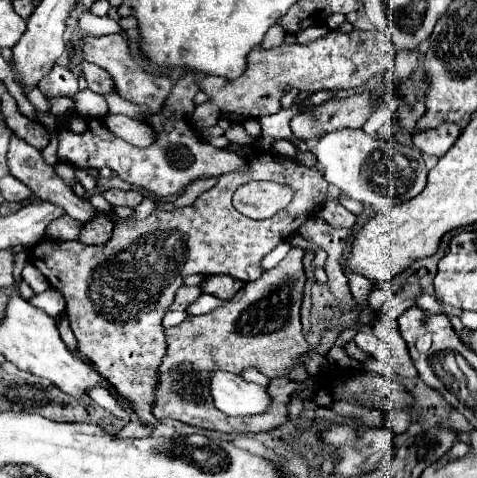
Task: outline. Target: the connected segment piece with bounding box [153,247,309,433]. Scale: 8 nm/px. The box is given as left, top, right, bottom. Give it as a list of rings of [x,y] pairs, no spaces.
[[[291,247],[287,257],[279,265],[265,271],[261,279],[249,281],[247,285],[243,285],[231,301],[223,303],[211,313],[205,313],[199,317],[187,317],[179,325],[165,329],[166,353],[159,366],[160,385],[157,389],[157,403],[153,407],[153,413],[157,415],[157,419],[171,417],[187,425],[195,425],[203,429],[217,429],[223,433],[263,433],[263,431],[277,429],[287,421],[289,413],[263,411],[253,417],[229,417],[217,411],[217,407],[213,407],[213,399],[209,399],[209,383],[205,383],[205,375],[209,375],[209,371],[215,371],[215,369],[223,369],[223,371],[231,371],[239,375],[247,367],[255,367],[257,371],[275,379],[275,377],[283,377],[285,371],[297,361],[297,357],[309,351],[309,343],[305,341],[301,333],[301,321],[299,321],[299,311],[303,303],[303,287],[307,281],[305,269],[303,269],[303,255],[305,251],[301,247]]]

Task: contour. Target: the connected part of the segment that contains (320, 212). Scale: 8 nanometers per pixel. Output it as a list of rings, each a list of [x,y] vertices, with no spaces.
[[[325,203],[325,205],[317,207],[315,215],[333,227],[353,227],[353,223],[355,223],[355,215],[337,203]]]

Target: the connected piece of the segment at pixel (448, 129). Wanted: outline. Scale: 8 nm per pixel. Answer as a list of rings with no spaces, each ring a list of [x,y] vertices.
[[[443,123],[443,127],[435,127],[433,131],[417,131],[413,143],[417,149],[421,149],[423,155],[443,157],[459,135],[461,131],[455,123]]]

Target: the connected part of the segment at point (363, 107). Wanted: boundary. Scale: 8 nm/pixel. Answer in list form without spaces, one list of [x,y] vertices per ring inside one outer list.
[[[373,91],[343,99],[343,101],[325,101],[317,105],[311,115],[299,113],[291,119],[289,127],[293,135],[301,141],[317,139],[329,131],[339,129],[357,129],[363,127],[367,117],[373,111]]]

